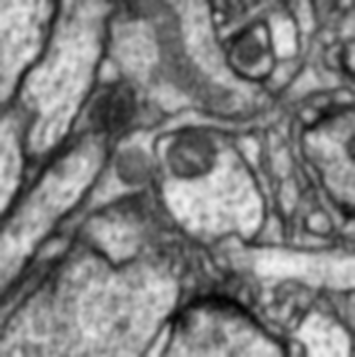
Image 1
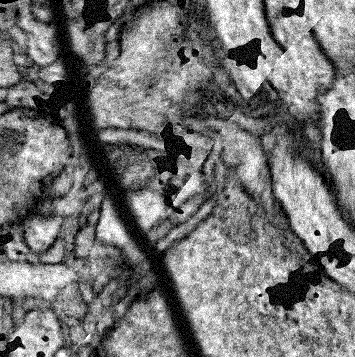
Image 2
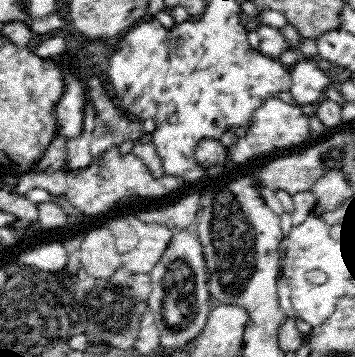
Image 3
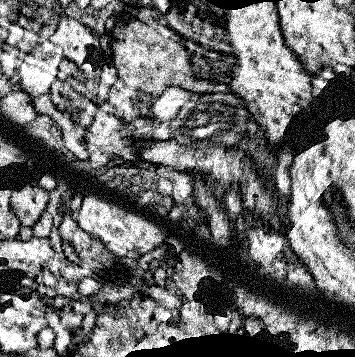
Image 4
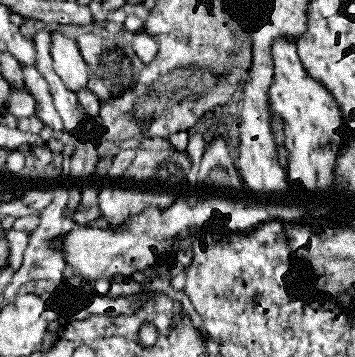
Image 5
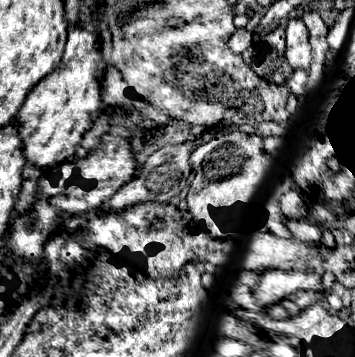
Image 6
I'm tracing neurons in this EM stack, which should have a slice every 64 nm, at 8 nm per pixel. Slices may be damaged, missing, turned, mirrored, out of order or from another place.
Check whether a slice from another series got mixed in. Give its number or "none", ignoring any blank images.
3

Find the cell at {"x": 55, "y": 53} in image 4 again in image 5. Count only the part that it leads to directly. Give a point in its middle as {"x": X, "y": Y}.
{"x": 70, "y": 66}

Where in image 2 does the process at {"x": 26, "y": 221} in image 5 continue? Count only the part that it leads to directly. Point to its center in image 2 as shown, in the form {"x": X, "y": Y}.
{"x": 54, "y": 255}

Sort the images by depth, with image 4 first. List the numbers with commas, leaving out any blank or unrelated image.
4, 2, 1, 6, 5

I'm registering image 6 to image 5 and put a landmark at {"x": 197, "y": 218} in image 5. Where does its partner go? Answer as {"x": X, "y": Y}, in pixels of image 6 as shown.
{"x": 190, "y": 255}

